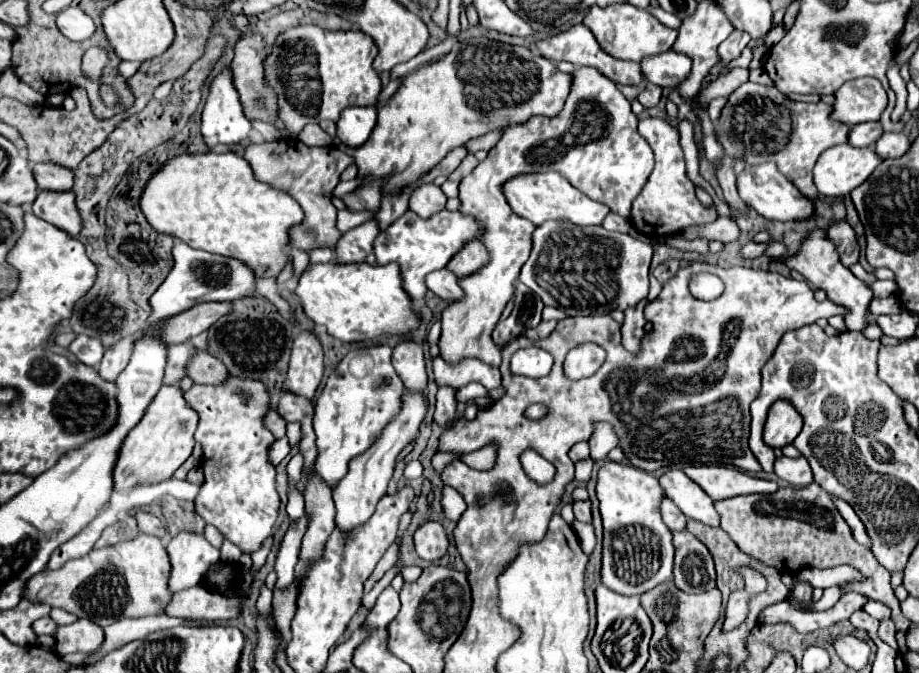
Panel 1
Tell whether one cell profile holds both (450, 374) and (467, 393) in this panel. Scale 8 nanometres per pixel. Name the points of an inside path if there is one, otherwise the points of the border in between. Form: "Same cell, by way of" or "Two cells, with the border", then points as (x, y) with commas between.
Two cells, with the border (456, 390), (460, 390), (471, 382), (477, 382), (481, 383), (489, 391)

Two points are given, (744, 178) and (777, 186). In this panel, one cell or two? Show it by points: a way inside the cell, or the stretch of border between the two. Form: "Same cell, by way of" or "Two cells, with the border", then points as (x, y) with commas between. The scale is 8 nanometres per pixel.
Same cell, by way of (759, 190)

